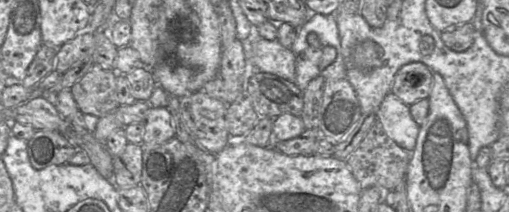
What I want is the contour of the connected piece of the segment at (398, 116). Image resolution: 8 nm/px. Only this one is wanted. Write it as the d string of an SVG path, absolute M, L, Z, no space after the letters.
M390 92L379 106L376 116L387 135L412 153L420 126L412 118L409 106Z

